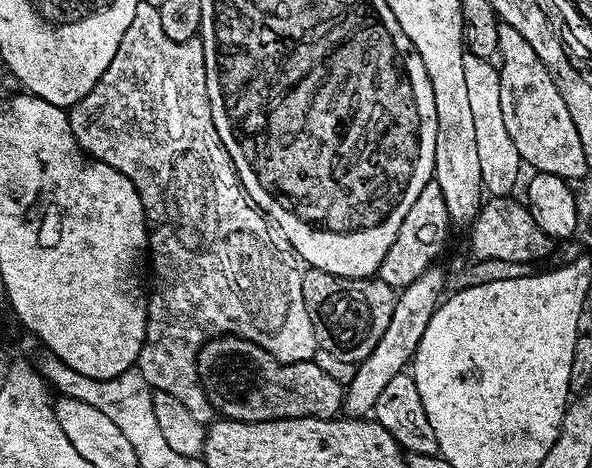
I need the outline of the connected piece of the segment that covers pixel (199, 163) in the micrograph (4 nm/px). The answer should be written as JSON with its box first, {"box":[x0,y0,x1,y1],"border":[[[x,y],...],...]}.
{"box":[68,20,317,424],"border":[[[159,20],[139,23],[140,35],[135,25],[126,28],[122,36],[122,44],[118,44],[118,52],[114,52],[114,60],[110,60],[110,68],[102,72],[98,84],[82,100],[75,102],[68,110],[70,128],[76,137],[76,143],[84,149],[85,154],[90,158],[96,158],[100,162],[110,164],[122,176],[134,184],[134,188],[140,194],[142,208],[144,209],[144,220],[148,223],[148,244],[150,251],[150,262],[152,258],[152,278],[150,282],[150,293],[146,298],[148,307],[148,319],[146,320],[146,332],[144,333],[144,343],[140,349],[140,355],[136,358],[136,366],[140,374],[148,382],[152,390],[170,392],[170,396],[175,396],[177,400],[182,400],[182,405],[194,416],[194,420],[205,424],[211,423],[214,418],[214,411],[208,398],[204,394],[204,389],[196,381],[196,353],[201,346],[213,336],[223,336],[235,334],[237,338],[245,338],[254,344],[258,344],[270,356],[274,356],[279,362],[311,362],[315,359],[317,352],[316,337],[314,336],[314,324],[310,324],[310,316],[306,312],[306,304],[302,300],[302,276],[304,270],[296,267],[298,263],[297,255],[291,246],[283,240],[275,242],[273,227],[263,210],[253,204],[244,187],[240,185],[240,179],[233,173],[232,159],[229,158],[224,146],[220,142],[218,132],[214,128],[214,120],[210,112],[210,100],[206,92],[206,68],[204,67],[204,49],[199,37],[191,38],[185,42],[172,42],[164,36],[162,24]]]}

